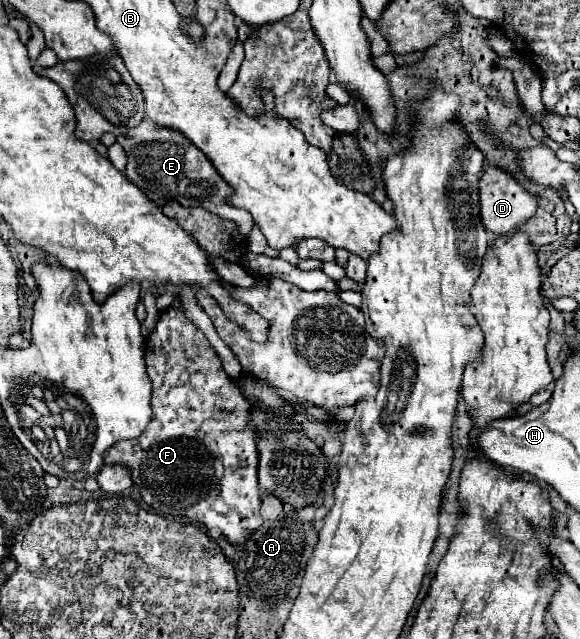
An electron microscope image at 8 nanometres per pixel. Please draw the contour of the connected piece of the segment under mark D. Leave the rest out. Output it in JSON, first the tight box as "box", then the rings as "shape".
{"box":[479,164,539,234],"shape":[[[491,164],[483,172],[479,182],[479,206],[485,228],[493,234],[507,234],[517,230],[525,220],[529,220],[535,214],[539,206],[539,196],[527,192],[511,172],[505,172],[505,168]]]}

